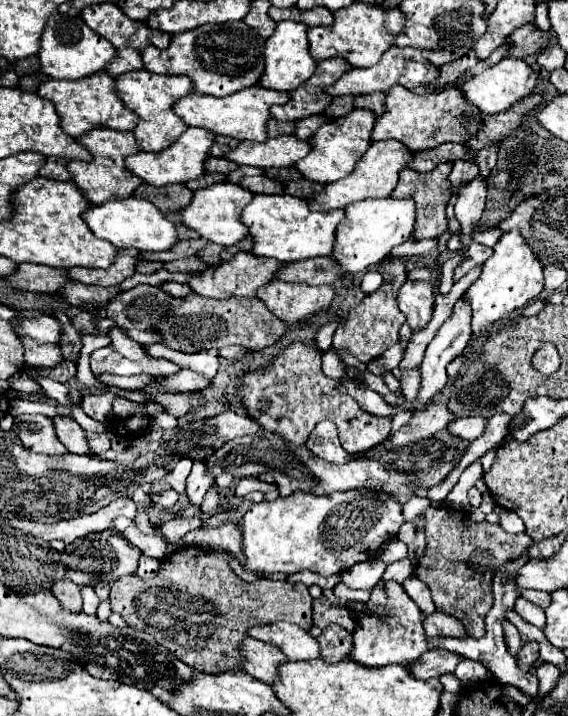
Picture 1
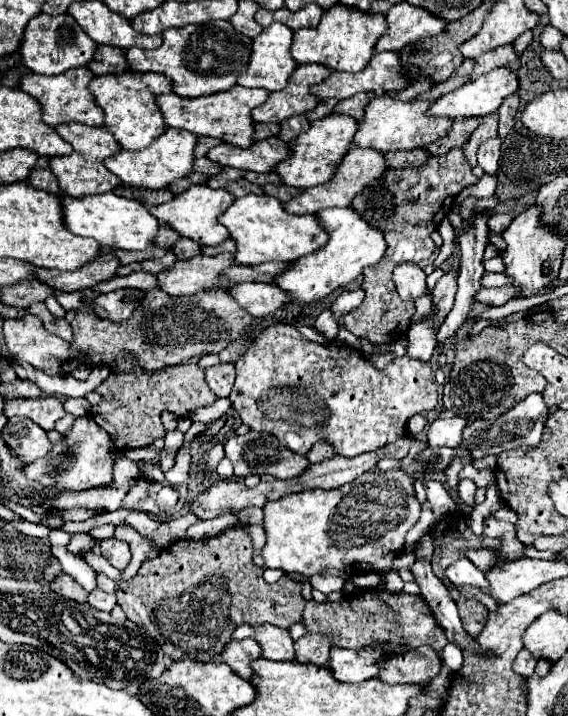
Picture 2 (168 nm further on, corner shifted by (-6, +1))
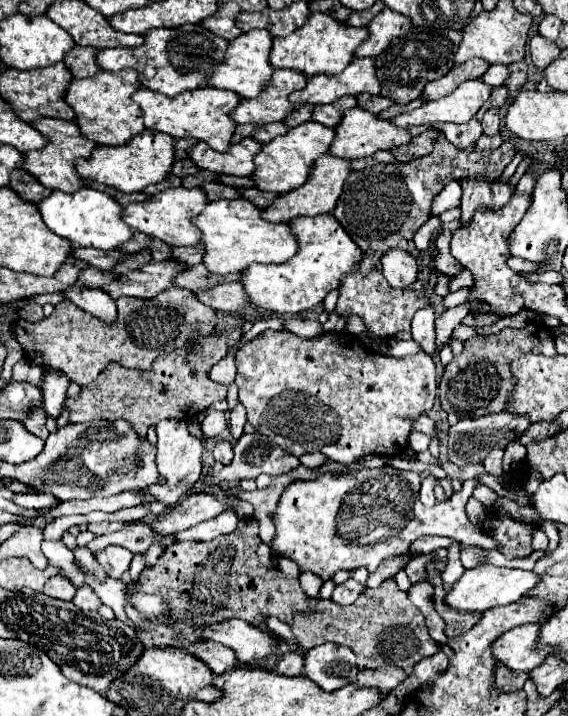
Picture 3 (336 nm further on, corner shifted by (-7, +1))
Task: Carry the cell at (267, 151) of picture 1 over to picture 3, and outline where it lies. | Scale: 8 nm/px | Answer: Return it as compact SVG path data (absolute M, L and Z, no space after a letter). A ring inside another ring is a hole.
M248 137L236 145L232 145L226 153L208 149L208 145L198 143L190 149L190 157L196 161L200 169L216 171L216 173L228 173L228 175L252 175L256 165L254 157L262 151L262 143Z

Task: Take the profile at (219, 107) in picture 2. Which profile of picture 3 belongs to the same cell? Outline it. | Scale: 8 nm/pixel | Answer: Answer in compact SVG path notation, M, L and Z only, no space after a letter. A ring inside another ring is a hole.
M216 87L194 89L192 93L182 93L180 97L174 97L174 99L162 93L150 91L150 89L138 89L134 93L134 101L142 107L144 125L148 129L164 131L176 139L194 137L208 143L216 151L224 151L230 147L230 139L236 131L236 121L230 117L230 111L236 109L242 97L224 89L216 89Z

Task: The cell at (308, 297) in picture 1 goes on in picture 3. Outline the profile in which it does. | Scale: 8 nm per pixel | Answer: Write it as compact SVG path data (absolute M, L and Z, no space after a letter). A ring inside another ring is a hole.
M220 283L208 291L198 291L196 295L204 301L204 305L226 313L234 313L250 305L250 297L242 283Z

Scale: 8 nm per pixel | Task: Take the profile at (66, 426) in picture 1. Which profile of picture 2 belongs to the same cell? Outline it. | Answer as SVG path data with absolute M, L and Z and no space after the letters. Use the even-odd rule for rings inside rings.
M31 397L31 399L7 399L3 405L3 415L27 417L45 431L49 431L55 427L55 421L65 415L65 411L63 403L59 403L57 397Z

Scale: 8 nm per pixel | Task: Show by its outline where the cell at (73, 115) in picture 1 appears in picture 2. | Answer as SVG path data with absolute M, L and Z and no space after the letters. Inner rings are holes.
M87 67L69 69L67 73L51 75L51 77L27 73L19 79L19 89L39 101L43 123L47 123L49 127L55 127L59 123L71 123L71 121L77 121L83 125L103 125L103 111L97 107L93 95L87 91L87 83L93 77L95 75Z

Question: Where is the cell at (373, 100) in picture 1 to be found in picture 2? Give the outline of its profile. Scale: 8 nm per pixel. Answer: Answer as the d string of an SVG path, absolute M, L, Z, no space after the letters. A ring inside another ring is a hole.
M349 97L349 99L339 101L339 103L335 105L333 113L349 115L349 117L353 117L355 121L361 121L361 119L363 119L363 113L365 113L363 109L365 109L367 103L369 103L369 101L365 101L365 99L361 99L361 97Z

